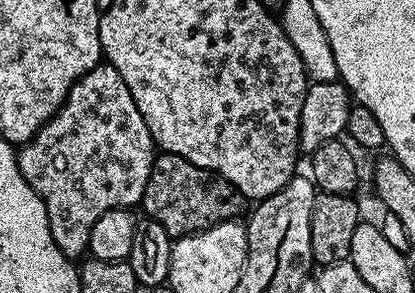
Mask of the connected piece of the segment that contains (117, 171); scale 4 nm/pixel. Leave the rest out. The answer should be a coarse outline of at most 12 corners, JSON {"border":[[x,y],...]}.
{"border":[[124,77],[75,81],[18,168],[74,261],[141,204],[156,144]]}

